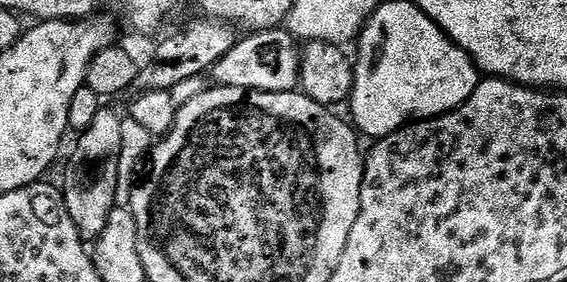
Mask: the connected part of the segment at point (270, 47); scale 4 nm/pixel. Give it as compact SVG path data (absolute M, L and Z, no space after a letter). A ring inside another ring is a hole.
M281 26L250 31L215 62L211 69L212 83L223 88L241 88L245 93L294 91L301 78L301 57L298 45L293 43L293 33Z

